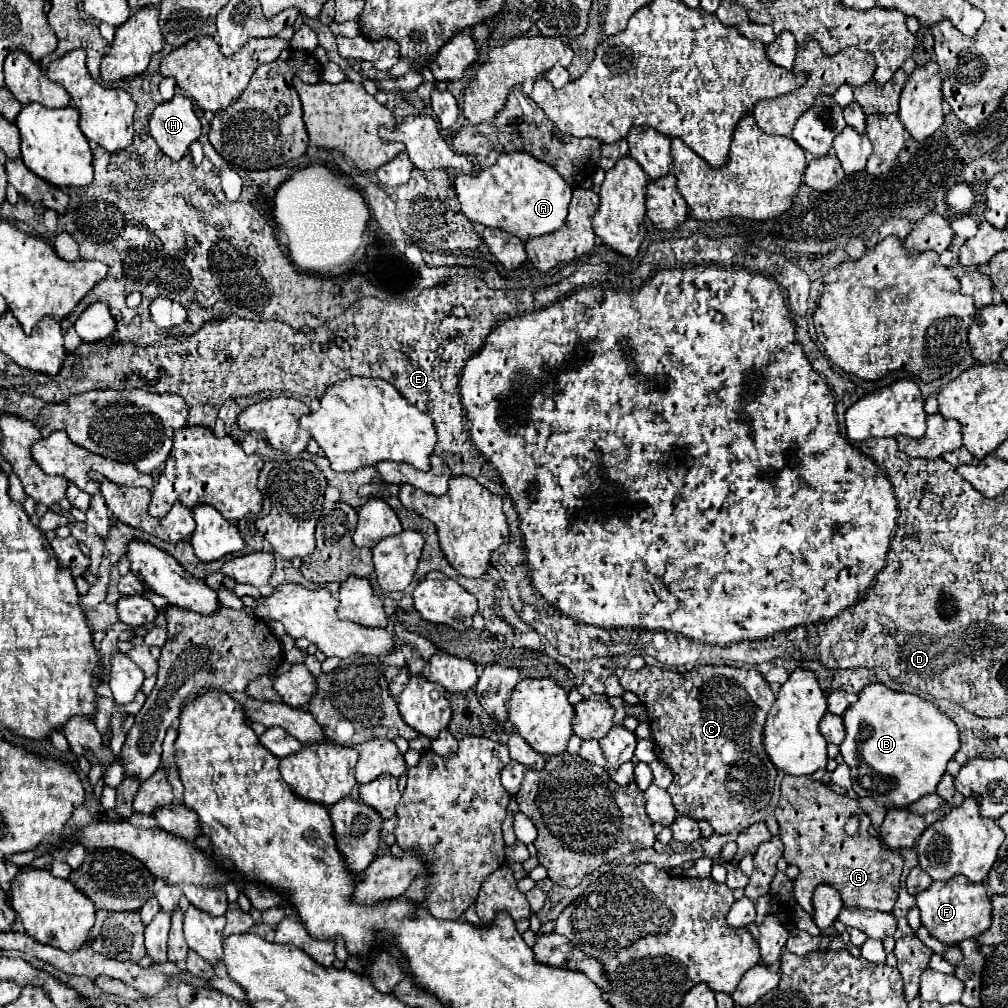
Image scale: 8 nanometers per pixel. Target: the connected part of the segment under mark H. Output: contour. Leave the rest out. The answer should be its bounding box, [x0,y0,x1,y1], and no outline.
[150,93,200,161]

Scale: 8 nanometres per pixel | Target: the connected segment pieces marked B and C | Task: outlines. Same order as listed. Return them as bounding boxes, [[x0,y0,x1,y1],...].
[[840,683,960,807],[620,665,776,833]]

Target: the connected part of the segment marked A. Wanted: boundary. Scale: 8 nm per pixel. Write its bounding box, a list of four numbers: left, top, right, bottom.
[454,151,570,241]

